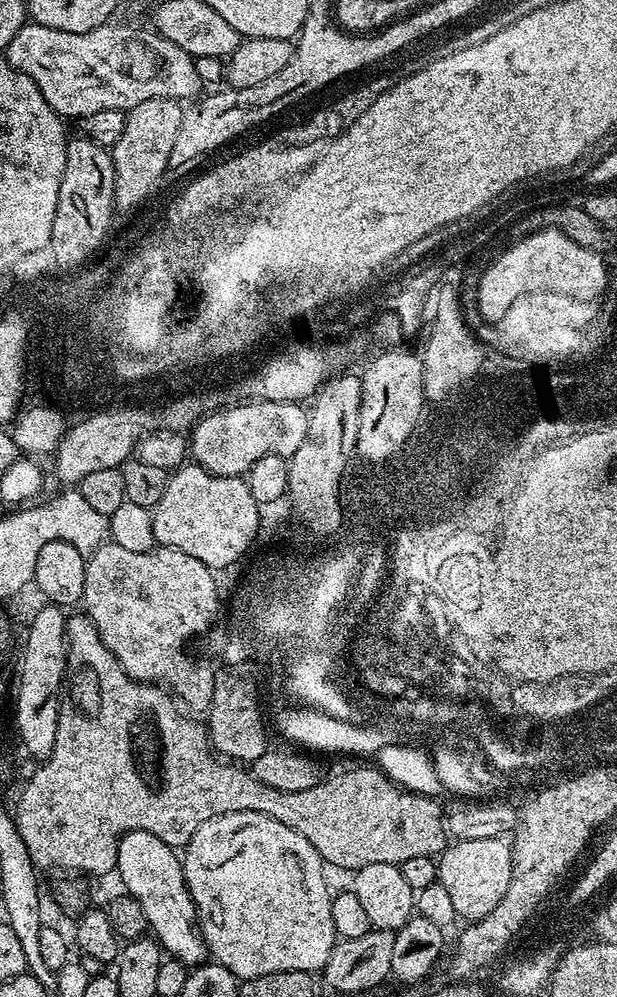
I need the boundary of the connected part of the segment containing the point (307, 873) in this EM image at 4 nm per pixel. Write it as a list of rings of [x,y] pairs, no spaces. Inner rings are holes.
[[[258,811],[216,815],[194,830],[194,838],[182,849],[182,863],[207,955],[233,972],[237,981],[282,971],[316,974],[323,969],[338,939],[330,918],[333,893],[324,877],[324,859],[302,834]]]

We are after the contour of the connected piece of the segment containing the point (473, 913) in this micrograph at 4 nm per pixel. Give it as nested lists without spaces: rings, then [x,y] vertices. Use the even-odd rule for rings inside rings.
[[[495,836],[484,839],[458,840],[445,847],[438,858],[438,881],[450,894],[457,917],[471,922],[490,914],[511,878],[511,845]],[[454,844],[454,845],[452,845]]]

